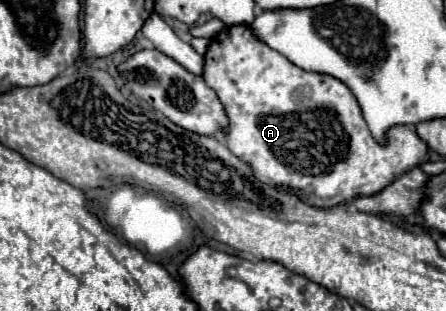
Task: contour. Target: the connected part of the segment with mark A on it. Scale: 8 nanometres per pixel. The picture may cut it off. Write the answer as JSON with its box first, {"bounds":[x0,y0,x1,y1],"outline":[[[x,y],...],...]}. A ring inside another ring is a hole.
{"bounds":[203,25,429,209],"outline":[[[233,25],[211,39],[205,53],[203,79],[225,107],[229,123],[223,131],[223,143],[229,151],[251,167],[255,179],[279,189],[291,189],[291,193],[303,197],[307,205],[329,209],[335,205],[347,205],[357,197],[375,195],[403,173],[429,161],[427,143],[419,139],[413,127],[403,125],[389,129],[387,145],[379,145],[371,137],[359,103],[345,83],[325,73],[299,69],[279,51],[259,41],[247,25]]]}

